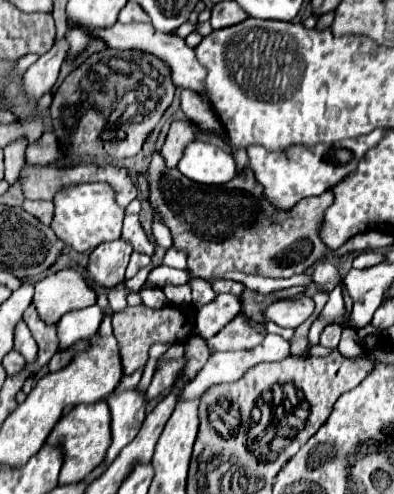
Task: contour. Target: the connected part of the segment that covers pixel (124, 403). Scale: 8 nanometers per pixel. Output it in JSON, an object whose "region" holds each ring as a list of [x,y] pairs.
{"region":[[[137,389],[113,395],[107,399],[111,411],[111,445],[105,453],[103,465],[109,465],[125,445],[129,445],[145,419],[145,397]]]}

